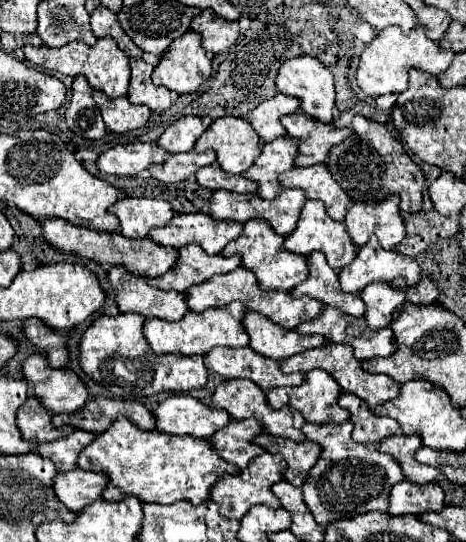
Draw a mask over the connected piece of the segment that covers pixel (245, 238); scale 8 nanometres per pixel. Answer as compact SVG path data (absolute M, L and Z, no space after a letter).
M250 220L248 224L244 224L244 230L240 234L240 238L236 238L234 242L230 242L224 252L220 252L222 256L232 256L238 254L242 260L242 268L252 270L256 276L256 286L264 292L276 292L276 290L292 290L296 284L300 284L300 280L304 280L304 276L308 274L308 268L304 268L304 256L296 256L292 252L284 252L280 248L282 244L282 236L278 236L276 232L272 232L272 228L268 228L268 224L264 224L262 220Z

